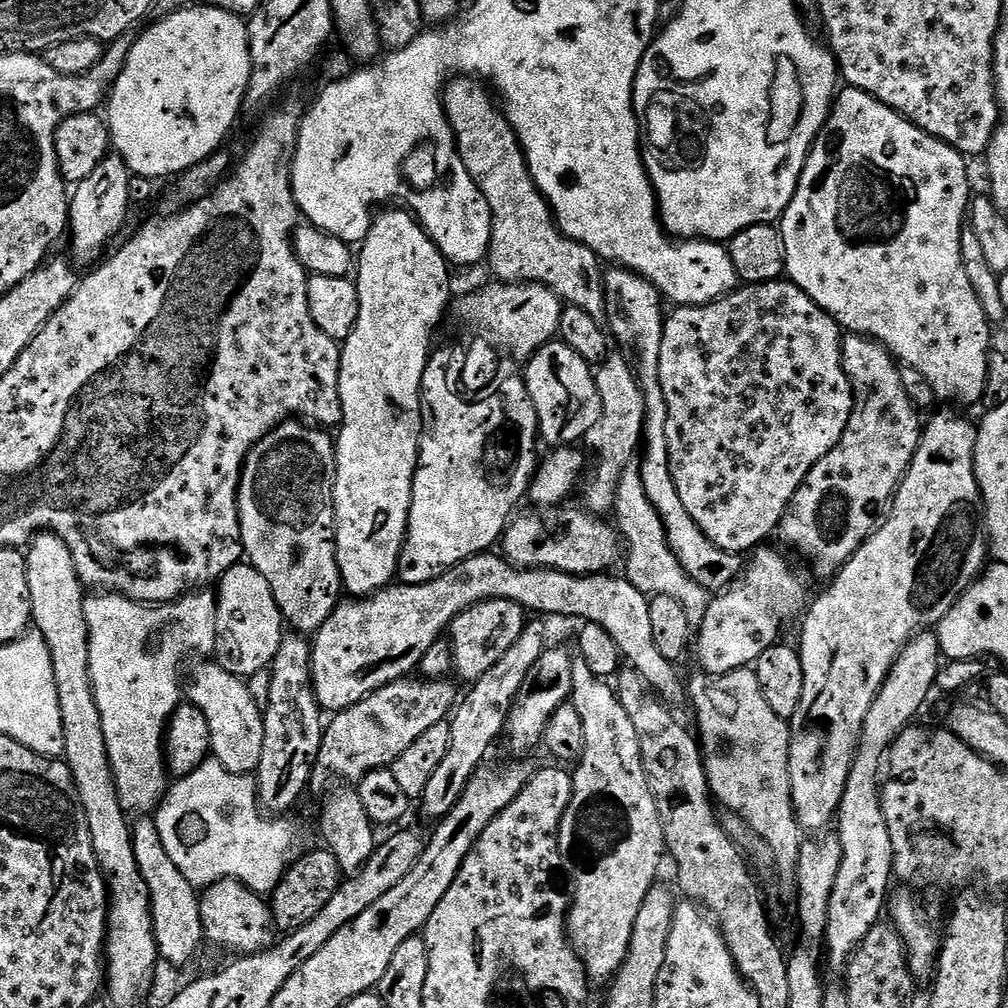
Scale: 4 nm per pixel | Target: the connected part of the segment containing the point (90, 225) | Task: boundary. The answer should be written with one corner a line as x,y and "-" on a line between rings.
110,154
81,184
75,185
70,196
68,218
72,248
84,260
92,260
116,235
130,211
130,173
126,162
118,155

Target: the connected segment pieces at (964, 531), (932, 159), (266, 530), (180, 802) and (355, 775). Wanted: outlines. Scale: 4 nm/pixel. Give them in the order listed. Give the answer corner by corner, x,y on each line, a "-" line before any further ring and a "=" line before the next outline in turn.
936,410
927,417
923,425
918,450
906,470
906,474
900,479
896,487
896,495
890,501
890,507
880,522
879,528
862,542
862,546
841,566
839,572
831,577
828,589
807,605
803,613
804,625
800,628
800,644
798,651
802,658
802,702
798,702
798,710
790,721
790,782
792,783
792,805
796,811
796,821
805,833
820,832
828,823
837,819
844,787
850,774
852,757
856,755
856,745
860,743
860,731
866,722
866,714
886,678
886,674
892,669
892,663
898,658
898,654
908,644
909,640
921,630
935,629
950,614
950,610
960,601
960,595
964,593
973,582
979,580
986,565
990,560
990,540
986,535
986,521
984,509
981,507
982,497
980,484
976,481
976,433
975,423
971,424
964,416
956,412
940,412
=
844,86
837,91
828,121
812,143
812,152
800,175
800,185
796,187
794,198
778,221
782,242
786,246
787,279
799,286
823,312
829,312
841,329
879,340
903,367
918,370
918,374
930,382
937,401
957,400
960,404
976,404
985,399
986,370
994,331
986,318
986,310
982,310
982,302
978,302
978,294
974,294
974,286
970,286
970,278
966,278
966,266
962,262
960,233
966,227
966,213
970,208
968,164
969,161
961,156
958,149
926,134
902,114
878,102
878,98
=
296,418
264,435
240,474
244,556
270,584
287,627
300,634
316,633
342,600
332,497
335,481
335,439
=
208,758
204,763
198,765
188,776
179,777
179,779
169,787
168,791
164,793
164,799
161,800
160,807
157,808
154,813
154,819
156,821
158,834
161,836
162,846
165,847
171,861
174,862
177,869
186,876
197,890
203,890
207,888
209,884
217,884
219,880
237,880
247,886
251,892
271,894
294,860
292,851
296,848
296,824
294,821
288,820
292,818
266,818
256,794
255,779
253,779
251,775
239,776
230,770
226,770
226,766
222,766
214,758
=
448,678
396,680
362,698
362,702
335,713
324,729
320,753
312,770
311,791
323,793
335,776
340,782
359,782
366,773
391,766
414,738
430,730
430,726
438,726
449,719
450,709
458,700
452,682

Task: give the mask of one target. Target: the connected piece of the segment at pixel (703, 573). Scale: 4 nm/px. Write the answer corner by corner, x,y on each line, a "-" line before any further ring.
612,266
604,274
604,293
606,294
606,310
608,311
606,324
610,329
611,335
615,339
617,336
625,344
625,346
623,345
625,349
633,348
636,351
634,360
638,365
640,388
644,391
644,401
646,402
642,455
638,460
642,486
646,486
646,498
650,498
650,506
654,506
654,510
658,510
662,526
666,530
668,545
670,550
674,550
674,558
678,558
682,570
686,570
686,574
690,574
690,578
694,578
694,582
698,582
706,589
723,590
740,575
742,571
741,557
734,552
723,552
721,548
714,546
714,542
710,542
706,538
706,534
702,534
702,530
698,530
694,518
690,518
689,512
686,511
686,505
682,503
682,498
678,498
678,490
674,487
674,478
670,474
670,454
666,446
668,407
666,406
666,394
662,394
662,382
660,381
662,334
664,333
664,321
666,319
666,311
664,312
663,308
665,305
662,303
660,291
646,277
638,275
637,272
631,272
629,268

